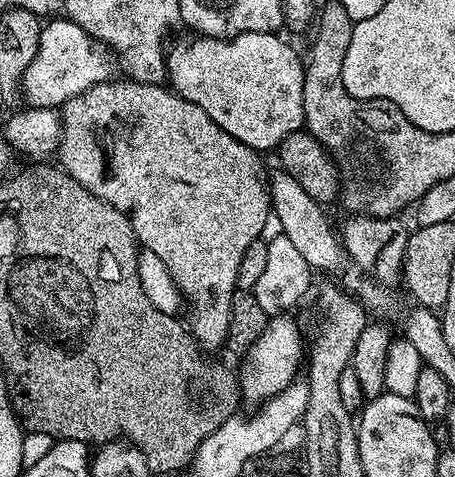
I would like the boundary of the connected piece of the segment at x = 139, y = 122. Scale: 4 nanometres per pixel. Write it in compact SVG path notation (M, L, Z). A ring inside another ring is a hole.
M122 79L117 84L108 82L93 86L89 90L85 90L85 94L77 94L77 98L62 105L63 137L57 153L57 159L60 160L58 163L61 165L62 171L66 172L68 176L72 176L81 186L85 186L85 190L89 190L89 194L109 202L109 206L113 206L127 215L135 231L136 240L146 251L157 254L157 258L161 258L161 262L165 262L173 282L183 293L189 308L191 304L191 320L189 319L191 335L199 341L204 349L222 349L227 343L231 325L233 298L237 291L235 283L237 282L237 270L241 270L241 258L245 254L245 250L249 250L249 246L253 246L253 242L264 235L267 219L270 221L273 216L271 194L265 183L265 176L262 176L263 164L259 161L262 160L260 153L256 152L254 148L237 142L237 138L233 138L233 134L221 130L221 126L217 126L217 122L213 122L213 118L209 118L209 114L205 114L205 110L201 110L201 106L193 106L193 102L181 98L178 92L170 87L157 84L137 84L130 79Z

